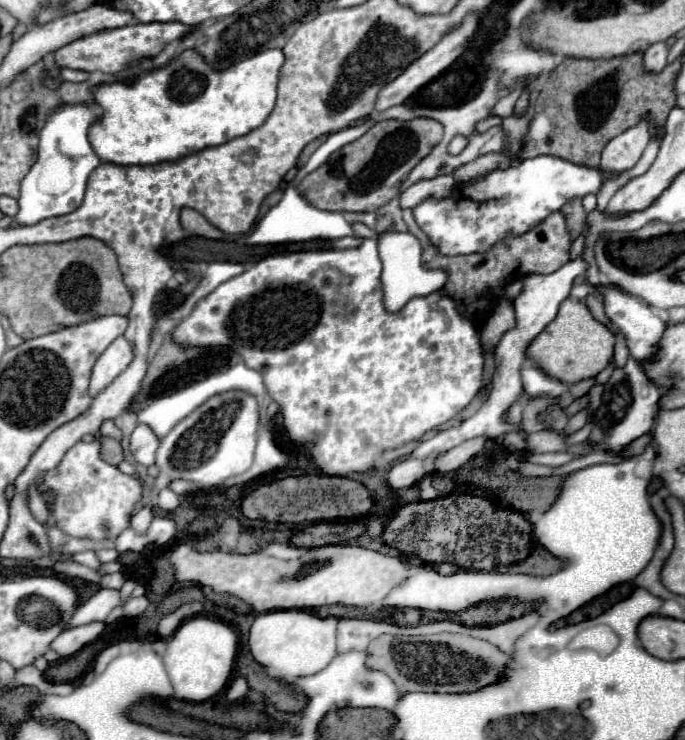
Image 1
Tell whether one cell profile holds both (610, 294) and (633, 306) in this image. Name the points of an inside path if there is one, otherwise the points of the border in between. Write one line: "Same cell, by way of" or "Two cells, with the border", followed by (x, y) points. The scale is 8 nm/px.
Same cell, by way of (621, 304)

